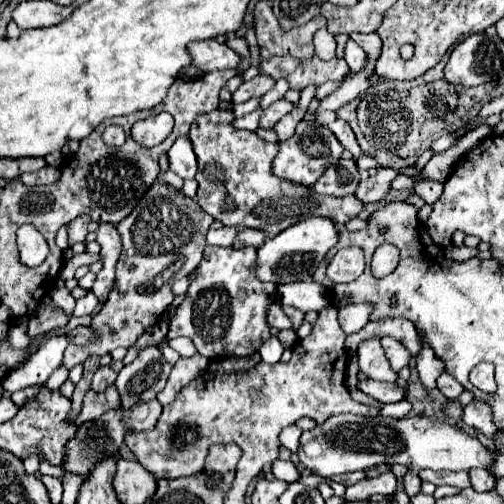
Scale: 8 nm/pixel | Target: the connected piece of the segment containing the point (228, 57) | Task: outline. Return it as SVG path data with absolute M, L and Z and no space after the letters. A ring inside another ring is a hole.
M217 39L189 43L187 51L191 55L191 65L197 67L201 73L231 69L241 63L241 57L233 49L229 49L223 41L217 41Z

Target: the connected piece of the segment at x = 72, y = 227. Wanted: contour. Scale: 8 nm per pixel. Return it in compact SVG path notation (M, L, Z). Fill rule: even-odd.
M79 215L69 223L69 245L75 245L77 241L85 241L87 237L87 227L91 223L89 215Z

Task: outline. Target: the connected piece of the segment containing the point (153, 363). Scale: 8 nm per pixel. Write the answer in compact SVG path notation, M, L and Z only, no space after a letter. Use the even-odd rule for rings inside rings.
M145 347L139 351L137 359L125 365L115 381L121 397L121 407L131 409L139 401L155 399L155 395L165 387L171 365L165 361L157 347Z

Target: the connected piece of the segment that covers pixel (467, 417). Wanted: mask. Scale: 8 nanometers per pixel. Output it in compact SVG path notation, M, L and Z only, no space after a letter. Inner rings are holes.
M471 401L469 405L465 405L461 421L469 427L475 427L477 431L481 431L487 437L491 437L497 429L495 423L491 423L491 407L481 401Z

